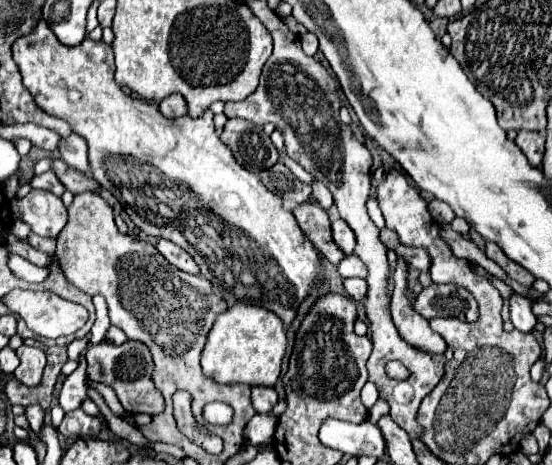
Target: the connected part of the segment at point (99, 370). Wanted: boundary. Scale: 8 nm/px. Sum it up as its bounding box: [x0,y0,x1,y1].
[87,340,165,414]

